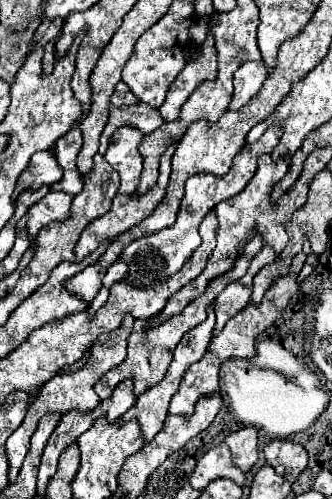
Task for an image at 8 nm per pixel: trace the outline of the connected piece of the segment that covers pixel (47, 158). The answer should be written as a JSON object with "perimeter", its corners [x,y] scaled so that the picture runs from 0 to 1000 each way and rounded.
{"perimeter":[[[157,299],[120,303],[90,319],[78,343],[60,351],[48,367],[48,391],[66,383],[114,383],[114,375],[175,367],[175,359],[187,359],[187,339],[175,339],[169,307]]]}

